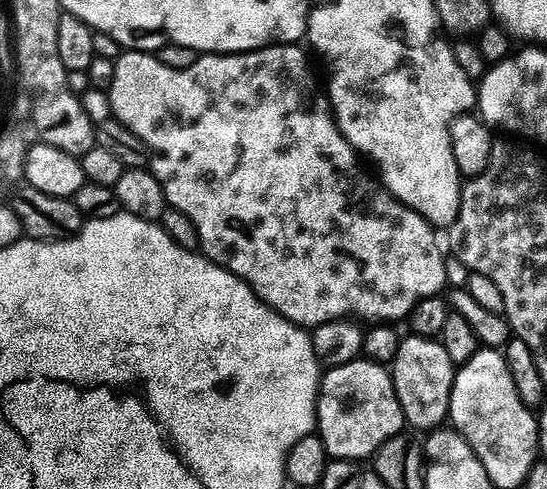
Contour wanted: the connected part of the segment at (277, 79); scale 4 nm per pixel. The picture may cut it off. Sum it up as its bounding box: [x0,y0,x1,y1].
[107,43,445,327]

